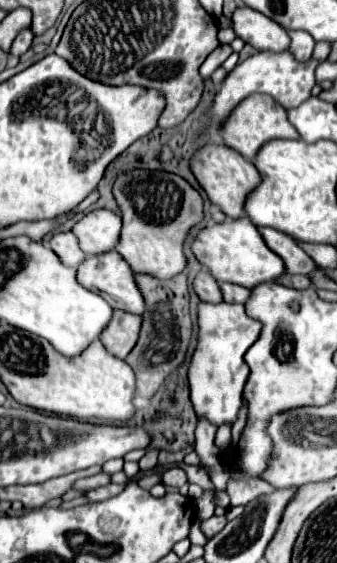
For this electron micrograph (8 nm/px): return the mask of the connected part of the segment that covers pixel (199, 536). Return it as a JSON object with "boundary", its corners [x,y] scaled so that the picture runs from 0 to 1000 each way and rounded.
{"boundary":[[[579,920],[564,938],[561,959],[573,968],[605,970],[614,964],[614,956],[599,948],[593,938],[593,924]]]}

